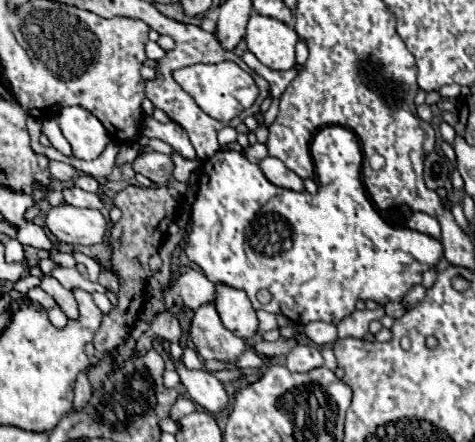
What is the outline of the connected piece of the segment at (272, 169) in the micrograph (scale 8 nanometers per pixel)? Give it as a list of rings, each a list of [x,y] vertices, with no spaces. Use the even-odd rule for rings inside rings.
[[[266,157],[258,163],[258,167],[262,169],[264,177],[274,183],[276,187],[282,187],[282,189],[292,189],[292,191],[302,191],[304,185],[302,185],[302,179],[292,173],[280,159],[276,157]]]

